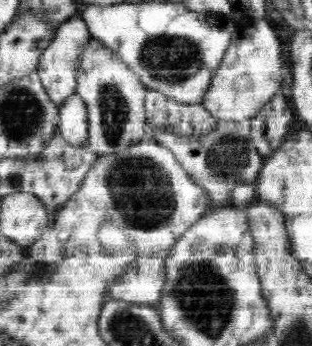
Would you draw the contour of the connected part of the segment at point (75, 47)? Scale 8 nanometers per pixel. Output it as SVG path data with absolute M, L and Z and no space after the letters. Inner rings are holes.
M80 16L71 17L57 26L55 37L49 42L47 48L41 54L37 64L36 72L40 77L47 95L50 95L52 102L57 108L65 101L65 97L76 93L77 85L77 61L81 57L81 49L89 42L92 35L89 33L85 20Z

